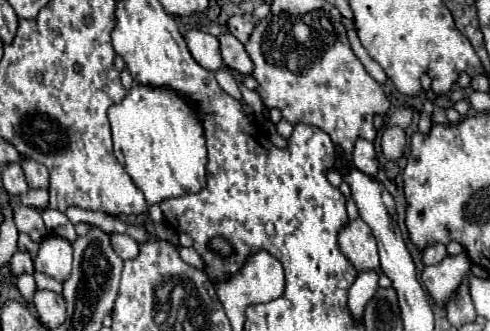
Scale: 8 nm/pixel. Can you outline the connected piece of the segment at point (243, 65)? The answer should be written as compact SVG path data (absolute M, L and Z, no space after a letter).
M232 33L220 35L218 41L220 41L220 53L222 53L224 63L228 67L240 71L242 75L250 75L252 73L252 61L250 61L248 53L244 51L244 45Z

